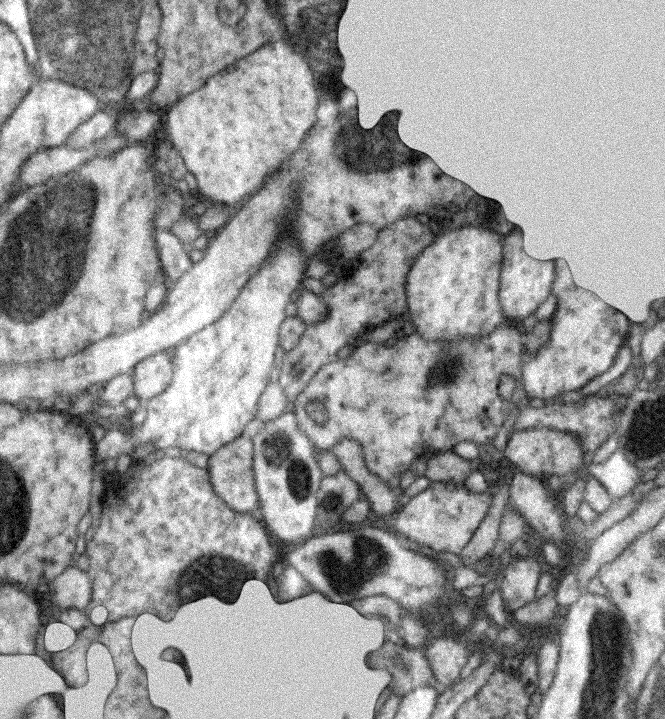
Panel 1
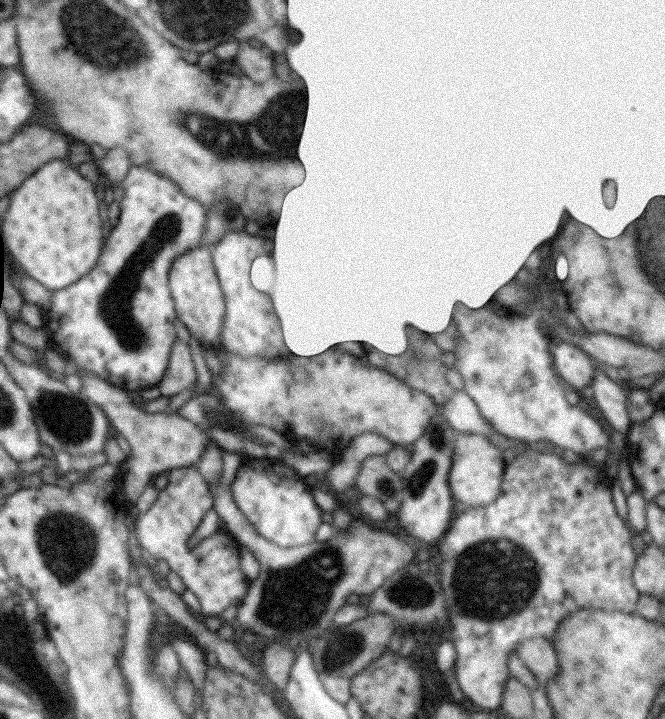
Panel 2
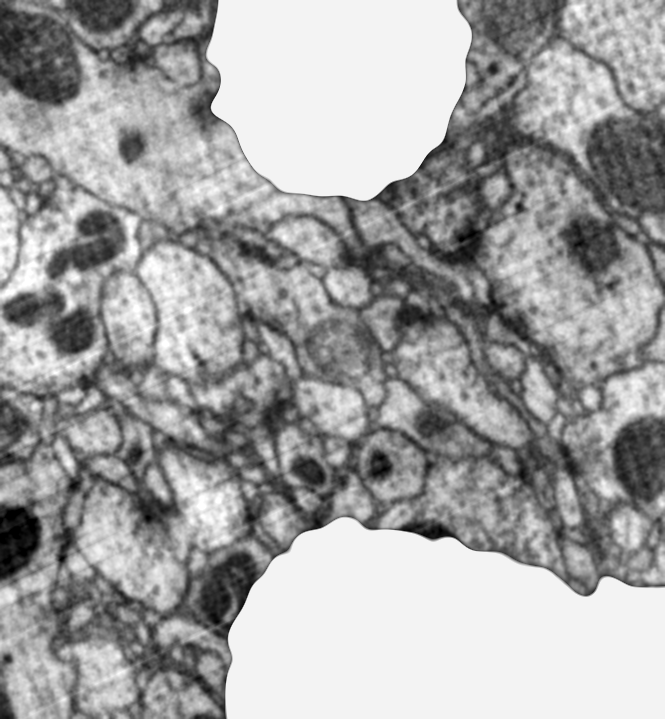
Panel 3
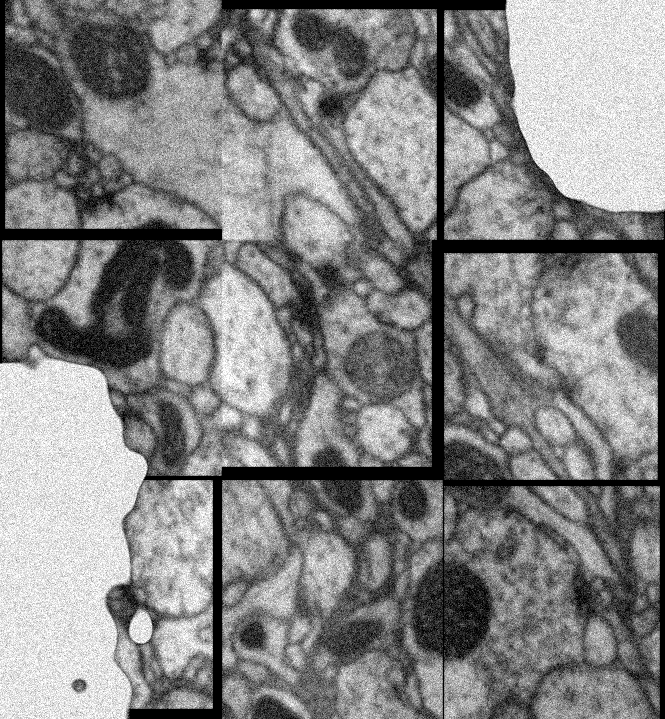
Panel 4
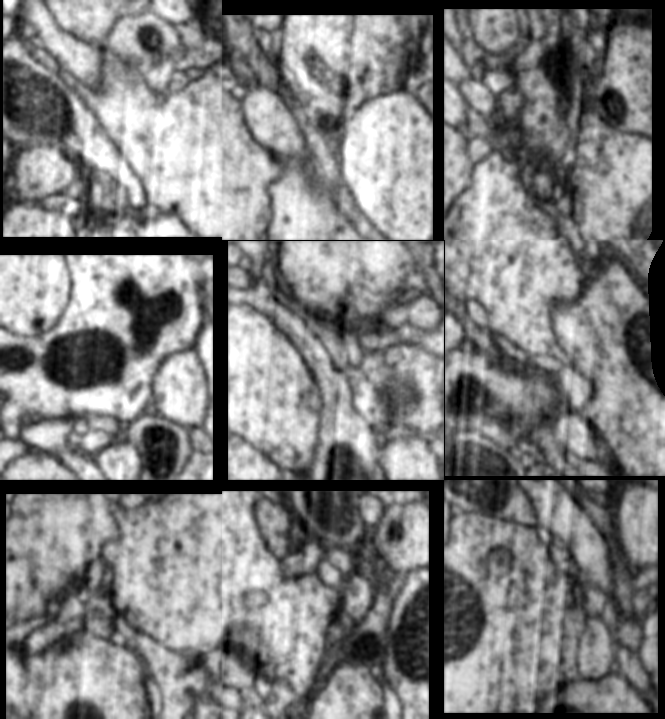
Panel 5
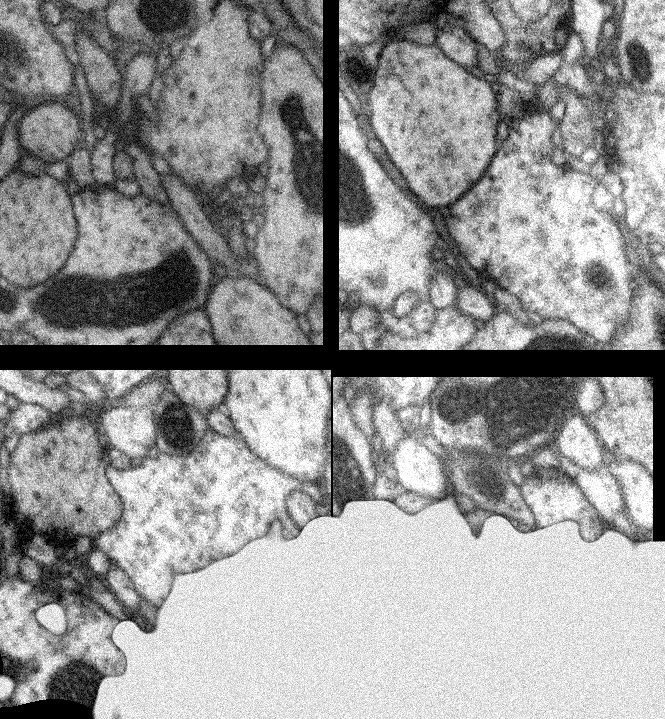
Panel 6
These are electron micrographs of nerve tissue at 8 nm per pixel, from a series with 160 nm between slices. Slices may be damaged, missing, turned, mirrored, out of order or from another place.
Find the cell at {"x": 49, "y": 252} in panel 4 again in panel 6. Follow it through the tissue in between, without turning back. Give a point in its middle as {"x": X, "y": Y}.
{"x": 26, "y": 226}

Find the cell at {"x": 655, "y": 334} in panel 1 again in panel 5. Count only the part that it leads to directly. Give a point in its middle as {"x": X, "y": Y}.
{"x": 120, "y": 463}

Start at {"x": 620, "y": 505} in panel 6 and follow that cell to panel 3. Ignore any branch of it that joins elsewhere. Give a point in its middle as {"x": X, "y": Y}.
{"x": 541, "y": 398}

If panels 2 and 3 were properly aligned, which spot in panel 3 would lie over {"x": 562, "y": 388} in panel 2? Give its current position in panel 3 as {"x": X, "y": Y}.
{"x": 478, "y": 370}

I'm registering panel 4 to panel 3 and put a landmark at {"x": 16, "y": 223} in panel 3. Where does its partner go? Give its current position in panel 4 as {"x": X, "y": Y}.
{"x": 69, "y": 216}

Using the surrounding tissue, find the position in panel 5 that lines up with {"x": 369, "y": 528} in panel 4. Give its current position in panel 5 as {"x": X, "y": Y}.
{"x": 346, "y": 550}

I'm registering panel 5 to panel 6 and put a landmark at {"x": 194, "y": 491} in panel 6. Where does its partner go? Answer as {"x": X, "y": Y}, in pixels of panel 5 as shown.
{"x": 200, "y": 525}

